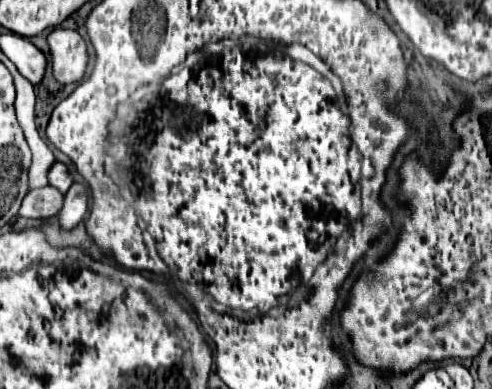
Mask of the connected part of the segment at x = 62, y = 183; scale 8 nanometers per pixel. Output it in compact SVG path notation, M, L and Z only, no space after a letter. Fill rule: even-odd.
M55 163L49 171L49 185L57 187L59 191L67 191L73 185L73 175L65 163Z

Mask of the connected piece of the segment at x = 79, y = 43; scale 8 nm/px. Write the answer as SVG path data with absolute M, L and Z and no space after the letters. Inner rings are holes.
M53 29L49 33L49 47L53 57L53 75L59 83L81 81L89 63L85 39L71 29Z

